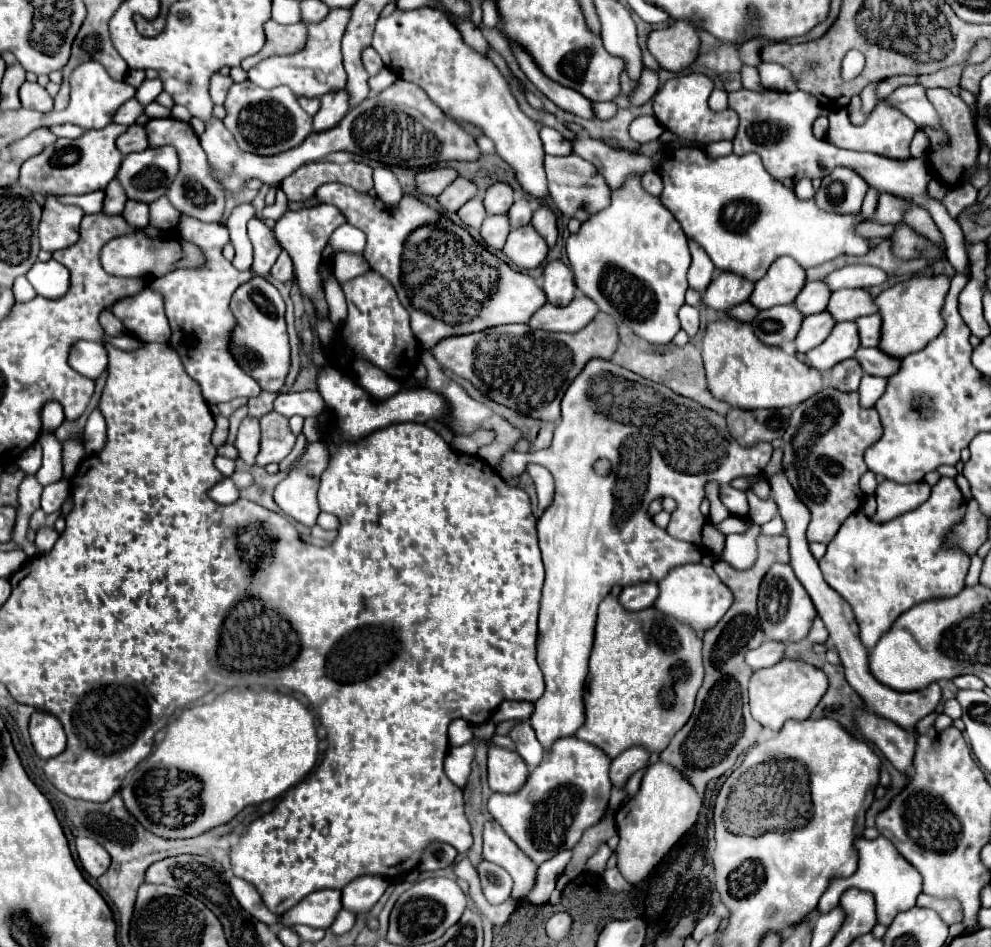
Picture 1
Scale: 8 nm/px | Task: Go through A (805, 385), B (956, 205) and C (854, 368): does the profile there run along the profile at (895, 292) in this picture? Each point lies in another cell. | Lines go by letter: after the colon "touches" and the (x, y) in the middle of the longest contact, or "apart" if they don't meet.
A: apart
B: apart
C: apart

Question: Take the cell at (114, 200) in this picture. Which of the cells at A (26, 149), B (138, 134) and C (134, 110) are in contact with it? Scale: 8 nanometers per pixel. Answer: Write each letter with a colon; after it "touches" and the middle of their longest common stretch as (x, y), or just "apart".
A: apart
B: apart
C: apart

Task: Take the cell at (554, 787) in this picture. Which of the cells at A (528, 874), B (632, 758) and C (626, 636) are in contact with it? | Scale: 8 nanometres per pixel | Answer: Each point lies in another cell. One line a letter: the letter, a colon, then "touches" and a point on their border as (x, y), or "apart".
A: touches (514, 841)
B: touches (609, 773)
C: touches (594, 745)

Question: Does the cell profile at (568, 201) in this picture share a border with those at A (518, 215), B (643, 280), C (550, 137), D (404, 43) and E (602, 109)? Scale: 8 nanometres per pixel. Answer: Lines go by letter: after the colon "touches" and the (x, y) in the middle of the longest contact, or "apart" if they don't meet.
A: apart
B: touches (601, 209)
C: touches (558, 155)
D: touches (545, 175)
E: apart

